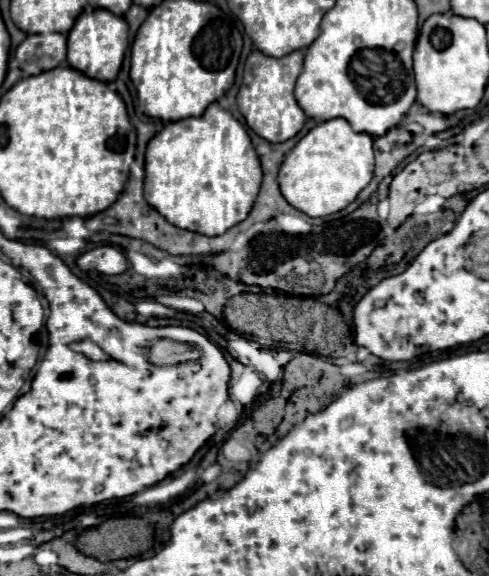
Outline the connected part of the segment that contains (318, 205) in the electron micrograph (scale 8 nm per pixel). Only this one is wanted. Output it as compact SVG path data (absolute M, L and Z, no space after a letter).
M330 119L310 129L286 155L278 183L284 199L308 217L342 211L372 181L374 149L368 133L356 133L346 119Z

